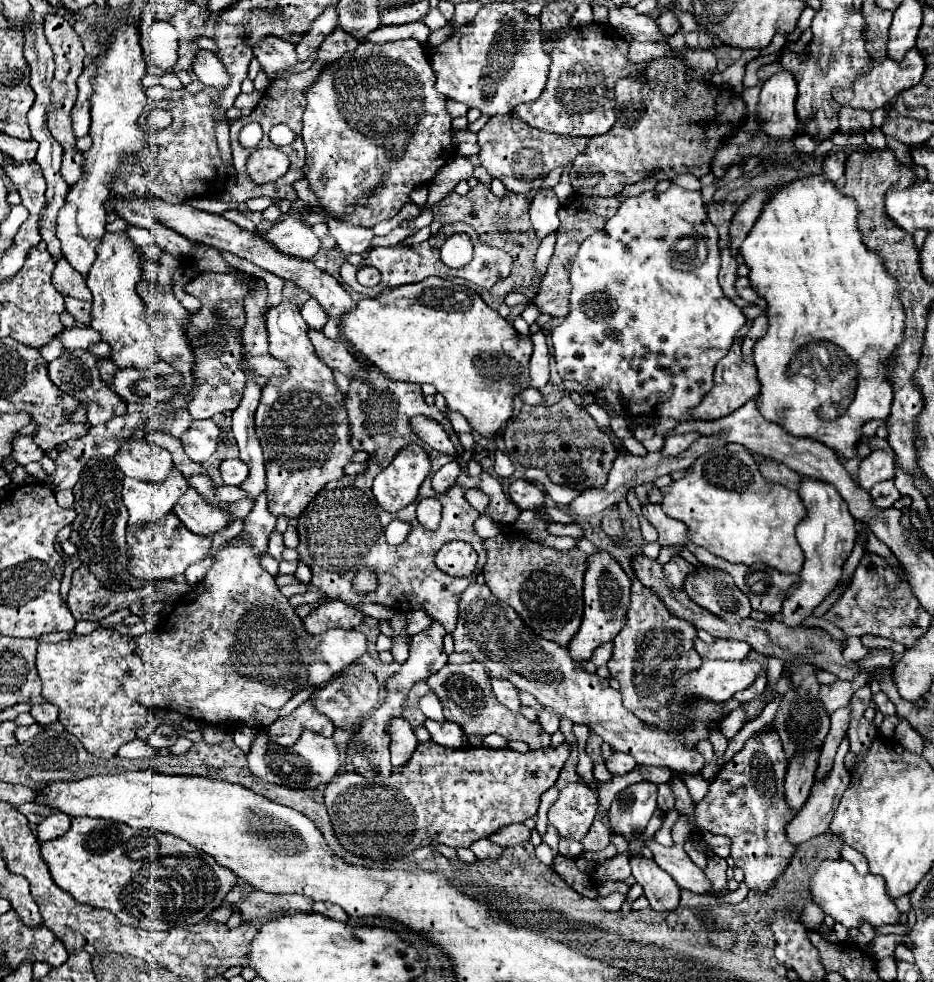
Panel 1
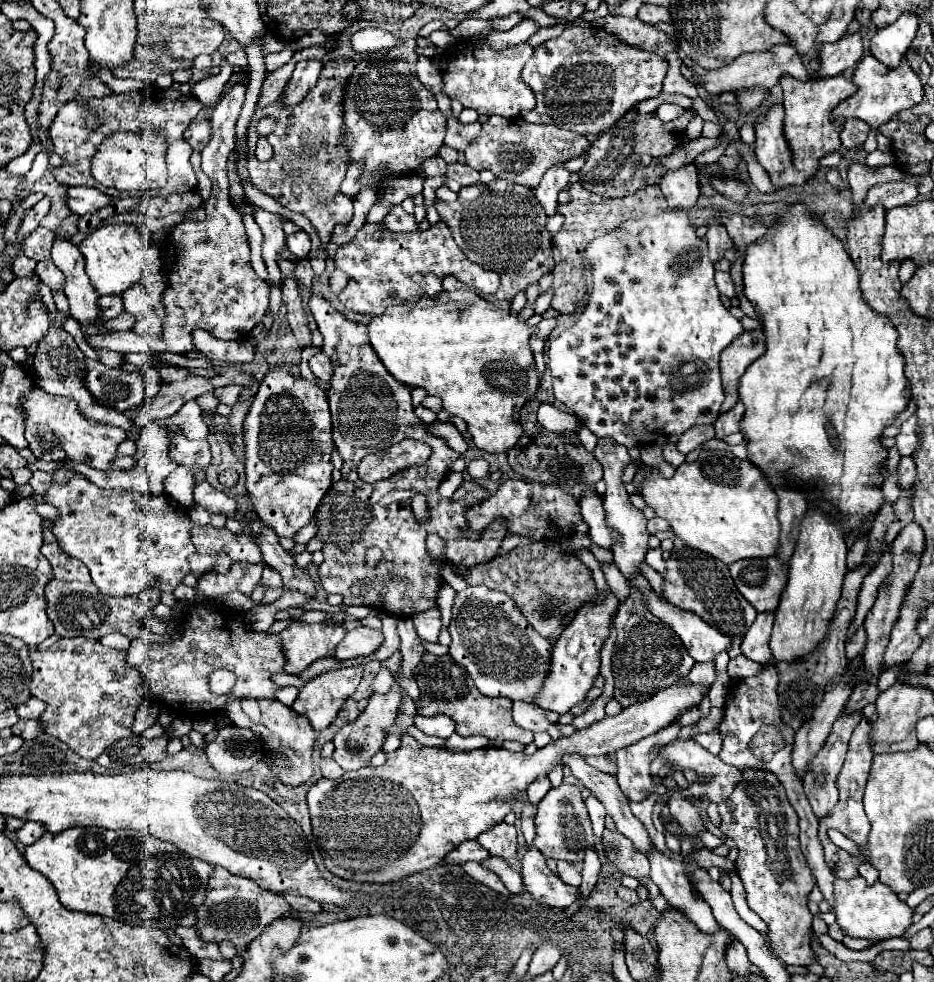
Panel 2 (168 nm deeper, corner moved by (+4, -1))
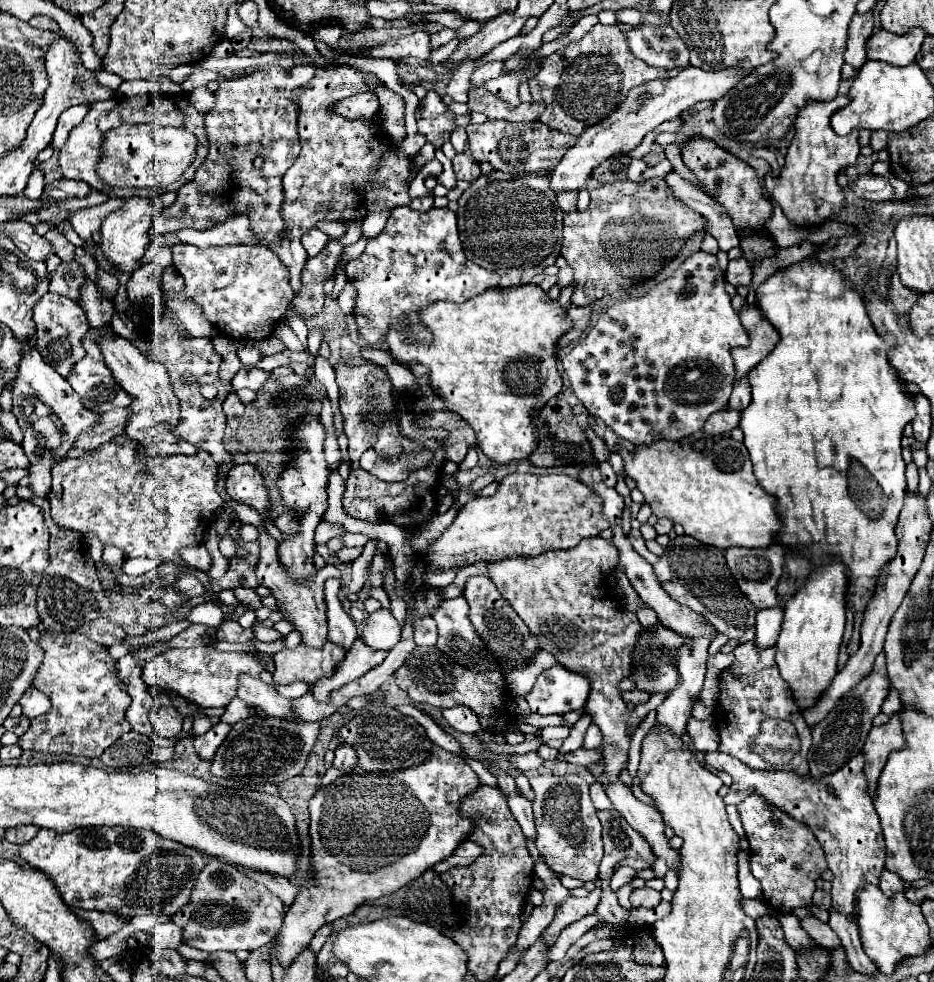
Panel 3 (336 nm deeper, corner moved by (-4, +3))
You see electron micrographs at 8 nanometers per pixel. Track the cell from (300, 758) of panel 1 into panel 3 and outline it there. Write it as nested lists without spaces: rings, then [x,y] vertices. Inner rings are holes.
[[[241,675],[239,677],[239,687],[237,687],[237,697],[241,697],[247,705],[259,707],[269,715],[275,715],[283,719],[283,711],[291,713],[289,699],[281,697],[271,683],[263,683],[261,679]]]

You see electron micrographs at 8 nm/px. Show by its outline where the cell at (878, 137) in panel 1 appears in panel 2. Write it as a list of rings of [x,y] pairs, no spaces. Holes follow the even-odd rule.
[[[879,149],[869,153],[867,155],[867,161],[865,161],[869,167],[883,167],[883,165],[893,165],[895,163],[895,157],[893,153],[881,153]]]

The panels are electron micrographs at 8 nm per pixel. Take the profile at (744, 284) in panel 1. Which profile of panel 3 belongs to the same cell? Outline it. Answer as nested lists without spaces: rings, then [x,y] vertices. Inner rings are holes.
[[[741,257],[741,259],[735,259],[735,261],[729,261],[729,267],[725,271],[725,279],[739,287],[739,285],[749,285],[751,283],[751,277],[753,277],[753,271],[749,267],[749,263]]]

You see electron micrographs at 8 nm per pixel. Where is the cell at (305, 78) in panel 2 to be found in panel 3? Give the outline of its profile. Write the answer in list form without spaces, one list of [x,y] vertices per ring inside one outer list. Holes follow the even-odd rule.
[[[293,65],[291,69],[271,67],[241,79],[219,79],[215,109],[205,117],[209,157],[197,169],[195,179],[177,191],[177,201],[153,221],[153,229],[159,235],[181,229],[203,231],[225,223],[229,217],[245,215],[251,221],[249,227],[255,237],[279,243],[285,231],[285,221],[281,217],[281,179],[301,151],[297,107],[291,101],[291,93],[313,79],[313,75],[315,67]],[[257,155],[265,159],[261,169],[255,169],[251,163]]]

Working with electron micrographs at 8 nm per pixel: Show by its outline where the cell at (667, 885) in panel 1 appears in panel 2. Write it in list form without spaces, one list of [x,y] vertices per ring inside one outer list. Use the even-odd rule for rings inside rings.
[[[603,831],[603,849],[623,875],[631,875],[639,881],[649,877],[649,859],[643,853],[637,853],[633,843],[621,837],[617,831]]]

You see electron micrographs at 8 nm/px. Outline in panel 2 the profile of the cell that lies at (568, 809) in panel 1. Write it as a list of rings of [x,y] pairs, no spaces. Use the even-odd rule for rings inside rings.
[[[561,785],[551,789],[539,803],[537,817],[535,817],[535,843],[537,849],[551,859],[565,859],[565,861],[583,861],[585,849],[595,841],[591,831],[591,821],[587,815],[587,807],[583,795],[573,785]]]

